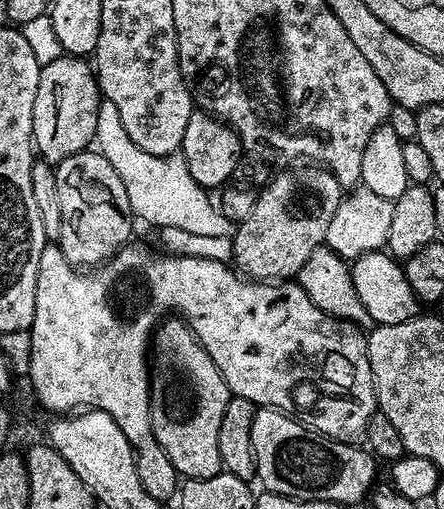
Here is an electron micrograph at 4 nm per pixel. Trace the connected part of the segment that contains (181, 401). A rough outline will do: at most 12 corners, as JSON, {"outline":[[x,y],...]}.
{"outline":[[182,317],[149,344],[153,437],[184,480],[223,470],[232,394]]}

